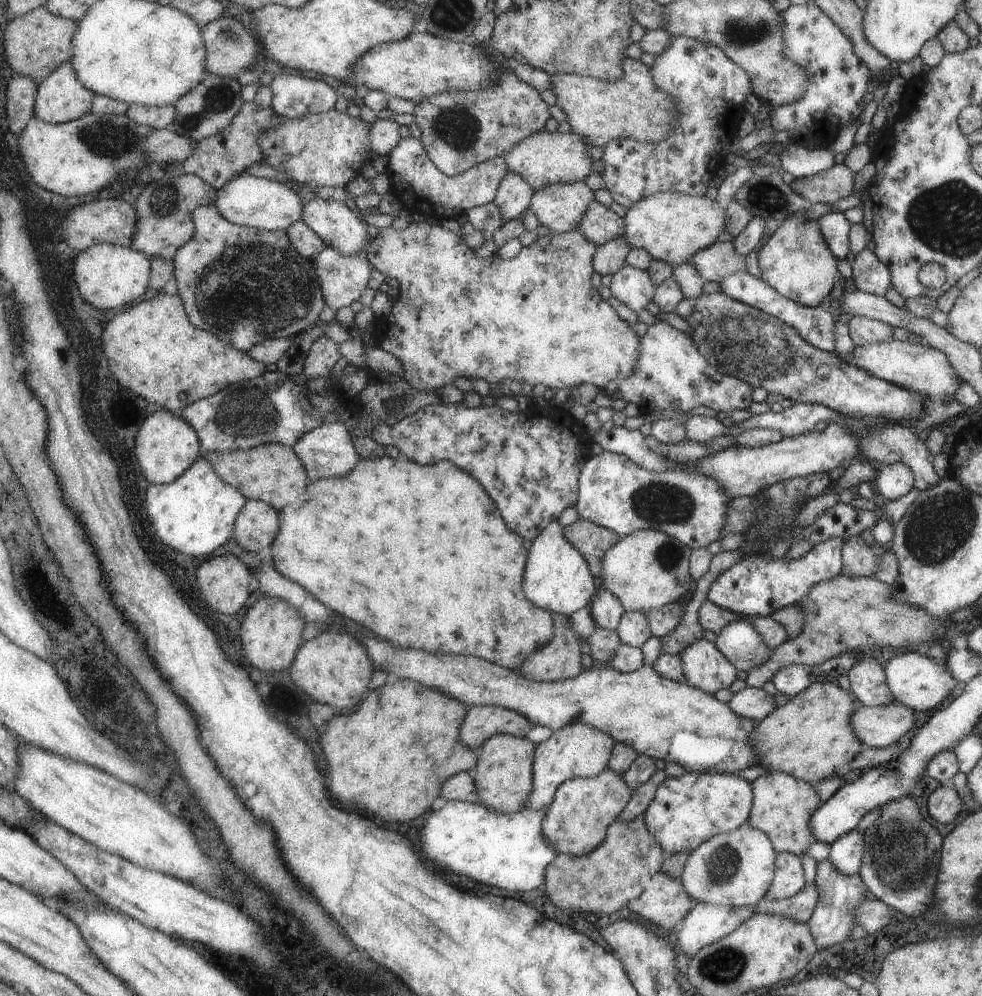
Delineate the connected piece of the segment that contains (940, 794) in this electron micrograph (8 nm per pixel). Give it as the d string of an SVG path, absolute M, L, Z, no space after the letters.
M949 783L937 787L928 796L928 814L935 821L951 822L961 812L961 800Z

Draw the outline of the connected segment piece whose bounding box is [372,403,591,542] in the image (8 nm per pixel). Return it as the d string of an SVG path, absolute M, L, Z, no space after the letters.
M449 403L426 406L420 411L406 416L403 420L397 421L394 425L377 425L374 428L372 436L379 444L395 446L399 450L401 457L409 458L422 465L432 465L439 463L442 460L448 460L455 463L459 468L462 468L469 474L472 474L481 482L481 484L483 484L483 486L485 486L485 490L493 496L492 499L496 501L496 505L500 508L501 514L504 516L505 522L509 525L509 528L524 537L527 542L531 542L545 527L549 526L553 521L557 521L557 517L565 508L574 506L576 500L579 498L579 476L581 470L584 468L583 462L587 462L588 458L591 456L591 454L589 454L589 443L591 442L589 436L587 436L587 434L581 434L581 428L579 428L577 424L573 424L573 419L574 418L571 418L569 424L565 424L565 428L563 428L561 418L559 418L559 414L557 414L557 416L551 420L551 428L549 428L549 410L547 410L547 406L544 406L543 410L541 410L537 404L531 403L527 410L522 410L520 407L518 411L511 412L503 410L503 408L496 405L479 405L478 407L470 408L467 404L463 403Z

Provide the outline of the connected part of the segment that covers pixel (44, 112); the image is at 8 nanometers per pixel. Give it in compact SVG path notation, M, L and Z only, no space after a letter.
M73 62L63 63L39 84L36 117L53 124L74 121L91 112L96 96L77 77Z

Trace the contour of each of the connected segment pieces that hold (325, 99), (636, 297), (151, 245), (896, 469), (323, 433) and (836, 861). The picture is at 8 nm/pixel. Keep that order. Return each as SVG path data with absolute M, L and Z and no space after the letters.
M281 74L269 84L274 92L272 107L282 117L300 119L335 108L339 94L323 80Z
M623 265L611 275L610 294L637 312L652 301L656 284L643 269Z
M167 174L158 181L152 181L137 200L138 232L132 247L151 258L174 258L176 252L196 235L196 208L217 202L218 190L197 175L171 177Z
M901 463L881 466L873 482L885 501L901 498L914 487L911 469Z
M341 422L323 423L319 428L305 433L293 448L308 470L311 480L347 476L349 472L353 472L356 464L362 459L360 453L357 452L350 428Z
M851 830L830 844L829 856L832 867L844 875L858 874L864 849L864 831Z

